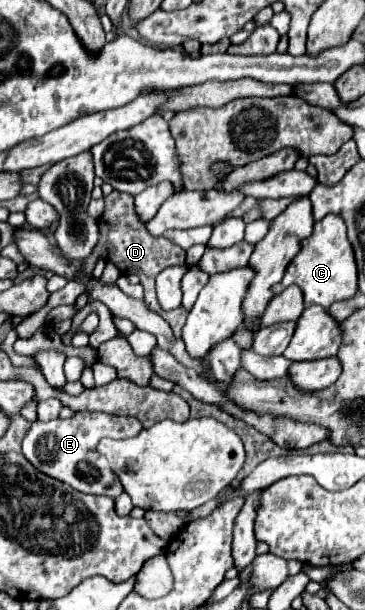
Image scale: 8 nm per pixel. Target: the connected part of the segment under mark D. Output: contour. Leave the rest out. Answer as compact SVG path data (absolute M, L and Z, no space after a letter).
M114 190L112 194L104 196L104 204L106 204L104 214L102 214L100 220L98 220L100 238L98 238L98 244L94 246L92 254L90 254L90 256L84 260L84 264L82 264L82 278L74 278L74 280L68 282L62 290L50 294L48 306L46 306L44 310L38 310L36 314L26 316L26 318L18 324L18 328L16 328L18 338L30 338L30 336L36 332L36 328L40 328L40 324L44 324L44 318L46 318L46 314L48 314L52 308L56 308L56 306L60 306L60 304L74 304L76 298L84 292L86 282L92 278L92 270L94 270L98 258L116 264L122 274L136 274L136 276L140 278L140 284L144 286L144 294L146 294L146 296L144 296L144 302L146 302L146 306L148 306L150 310L158 312L158 314L170 324L170 328L174 330L174 336L180 338L182 326L184 326L184 322L186 322L186 318L188 318L188 310L181 305L180 308L176 308L176 310L164 312L164 310L160 308L158 300L156 300L154 278L160 274L160 270L164 270L164 268L168 268L168 266L186 266L186 252L184 252L180 246L176 246L174 242L170 242L168 238L164 238L164 236L152 236L152 234L146 230L146 224L144 224L144 222L138 218L138 214L136 214L134 196L132 196L132 194L124 194L124 192L116 192L116 190Z

